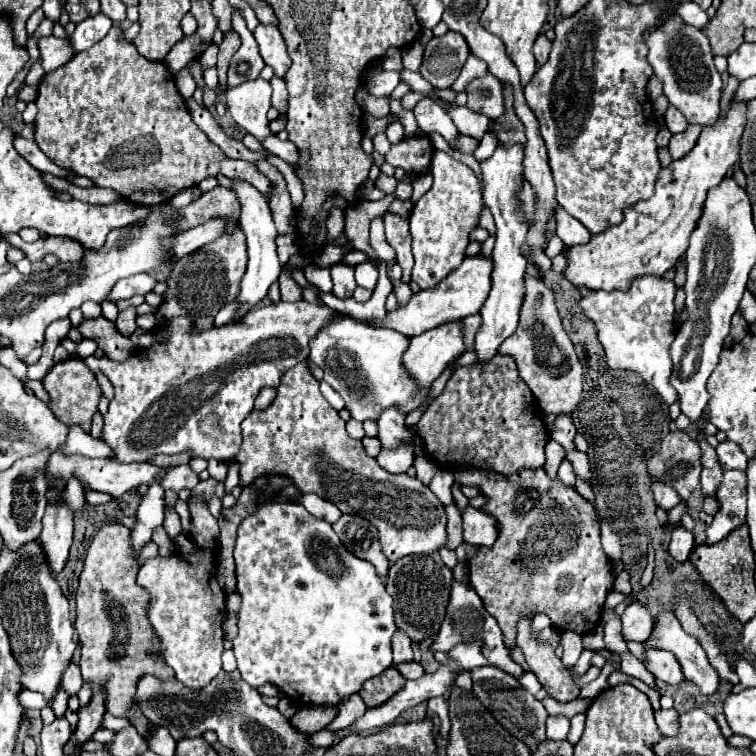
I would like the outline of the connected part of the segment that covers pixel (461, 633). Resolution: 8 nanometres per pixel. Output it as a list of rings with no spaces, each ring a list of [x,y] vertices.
[[[453,579],[453,585],[451,585],[451,595],[449,595],[449,605],[447,605],[447,613],[445,613],[445,619],[441,623],[441,629],[437,633],[437,637],[433,639],[429,651],[431,653],[447,653],[449,649],[453,649],[453,645],[459,643],[459,637],[461,641],[475,641],[477,637],[483,641],[483,649],[481,653],[493,663],[497,665],[499,669],[511,673],[511,675],[521,675],[523,669],[511,661],[511,649],[505,647],[503,643],[503,633],[497,625],[497,621],[487,613],[487,609],[483,607],[483,601],[479,599],[479,595],[475,593],[475,589],[469,585],[469,583],[463,583],[463,581],[455,581]]]

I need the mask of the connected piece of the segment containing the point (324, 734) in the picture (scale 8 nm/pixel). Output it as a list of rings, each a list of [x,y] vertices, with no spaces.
[[[323,729],[321,733],[311,735],[311,745],[315,745],[315,747],[329,747],[333,741],[335,741],[335,735],[329,729]]]

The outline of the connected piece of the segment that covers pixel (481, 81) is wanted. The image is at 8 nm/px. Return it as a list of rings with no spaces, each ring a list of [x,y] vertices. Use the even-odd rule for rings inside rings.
[[[487,73],[483,77],[475,77],[467,83],[467,109],[481,113],[489,119],[499,119],[505,111],[503,95],[501,95],[501,81]]]

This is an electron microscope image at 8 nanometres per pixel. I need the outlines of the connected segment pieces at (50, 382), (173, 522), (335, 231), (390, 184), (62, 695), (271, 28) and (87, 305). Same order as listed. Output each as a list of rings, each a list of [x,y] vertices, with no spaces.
[[[69,357],[67,361],[55,363],[53,369],[45,375],[43,379],[43,387],[49,393],[49,409],[53,409],[53,415],[57,415],[59,421],[63,421],[65,425],[79,425],[85,433],[89,433],[91,429],[91,419],[97,411],[99,399],[101,399],[101,387],[93,375],[93,371],[77,357]]]
[[[167,507],[165,511],[165,523],[163,523],[165,531],[169,537],[177,537],[181,533],[181,523],[179,523],[179,515],[173,507]]]
[[[333,209],[331,217],[327,221],[327,229],[329,229],[329,239],[337,239],[343,233],[343,215],[341,209]]]
[[[379,175],[379,179],[377,179],[375,187],[377,187],[377,189],[381,189],[381,191],[383,191],[385,195],[391,195],[391,193],[395,191],[395,187],[397,187],[397,181],[395,181],[395,177],[387,177],[387,175]]]
[[[63,689],[57,691],[57,697],[55,697],[55,701],[51,703],[51,709],[53,709],[55,717],[63,717],[63,715],[65,715],[65,711],[67,711],[67,693],[65,693]]]
[[[259,23],[257,29],[253,31],[257,43],[259,43],[259,51],[263,61],[275,69],[277,77],[283,77],[291,65],[291,59],[287,55],[287,47],[285,41],[277,29],[277,25],[263,25]]]
[[[86,301],[80,307],[82,314],[87,317],[87,319],[95,319],[95,317],[101,317],[101,305],[93,301]]]

